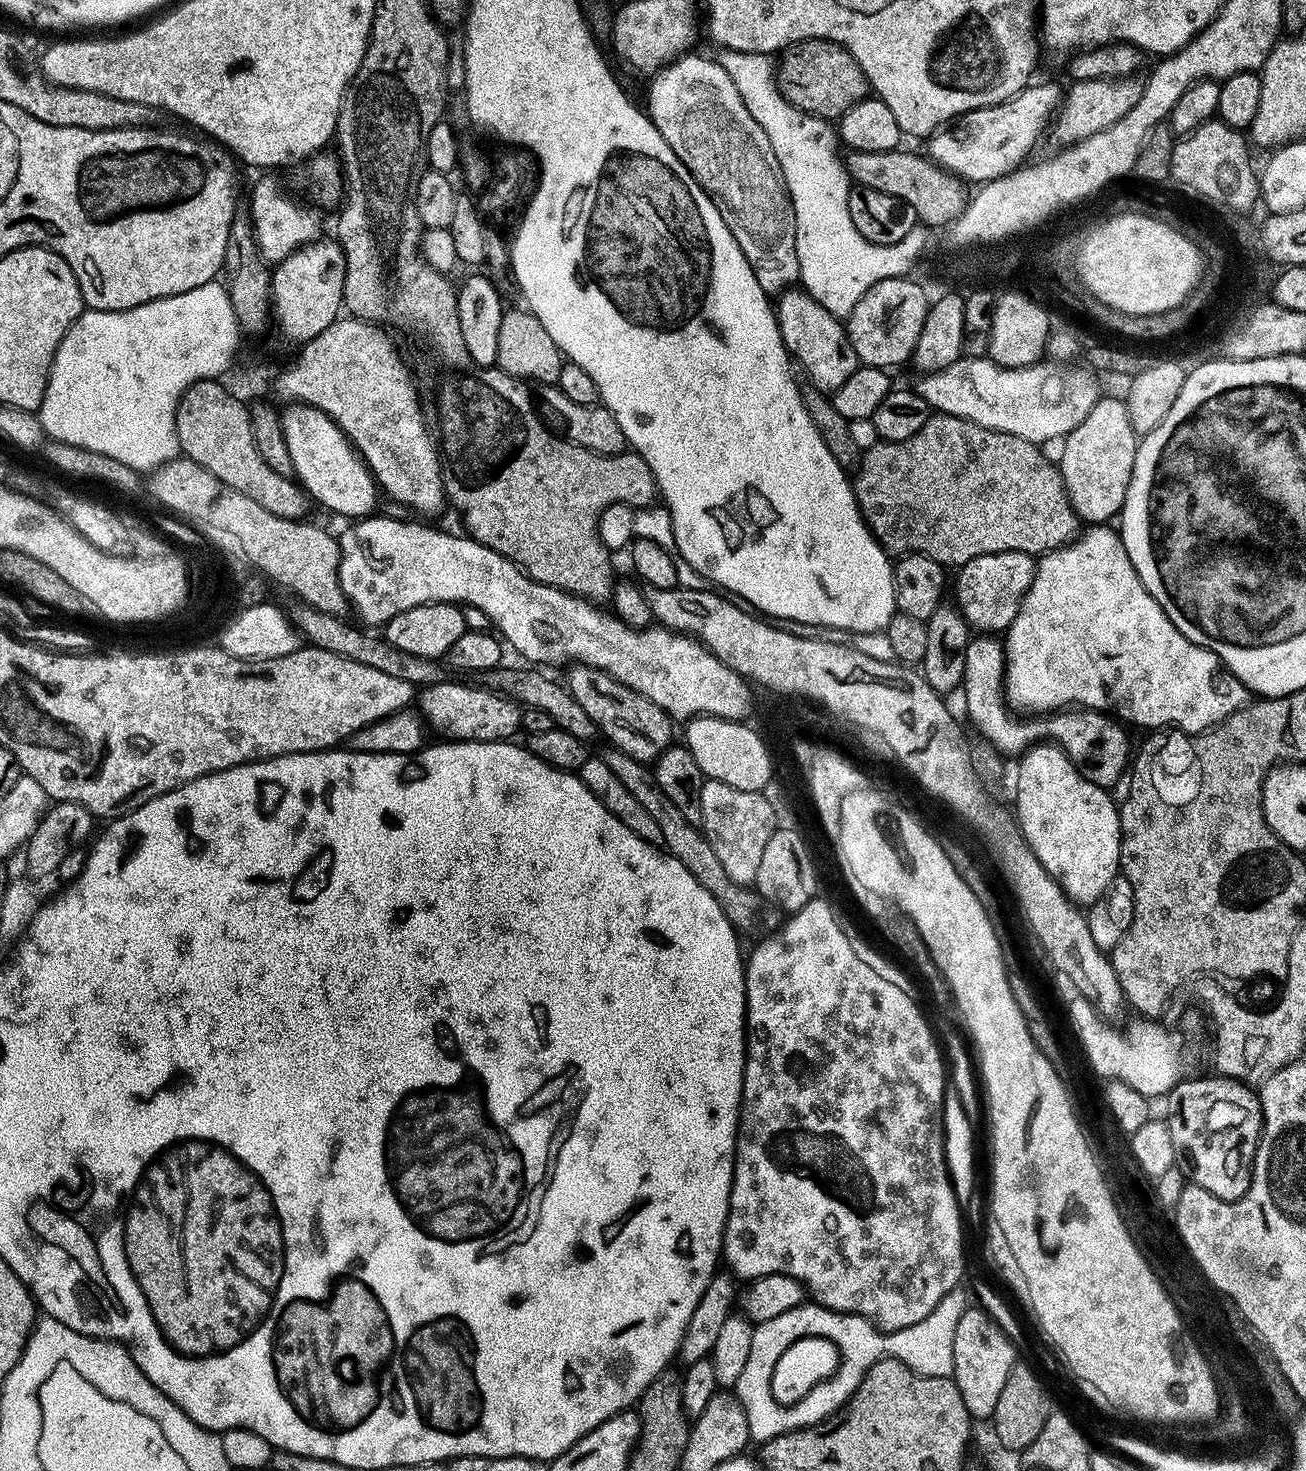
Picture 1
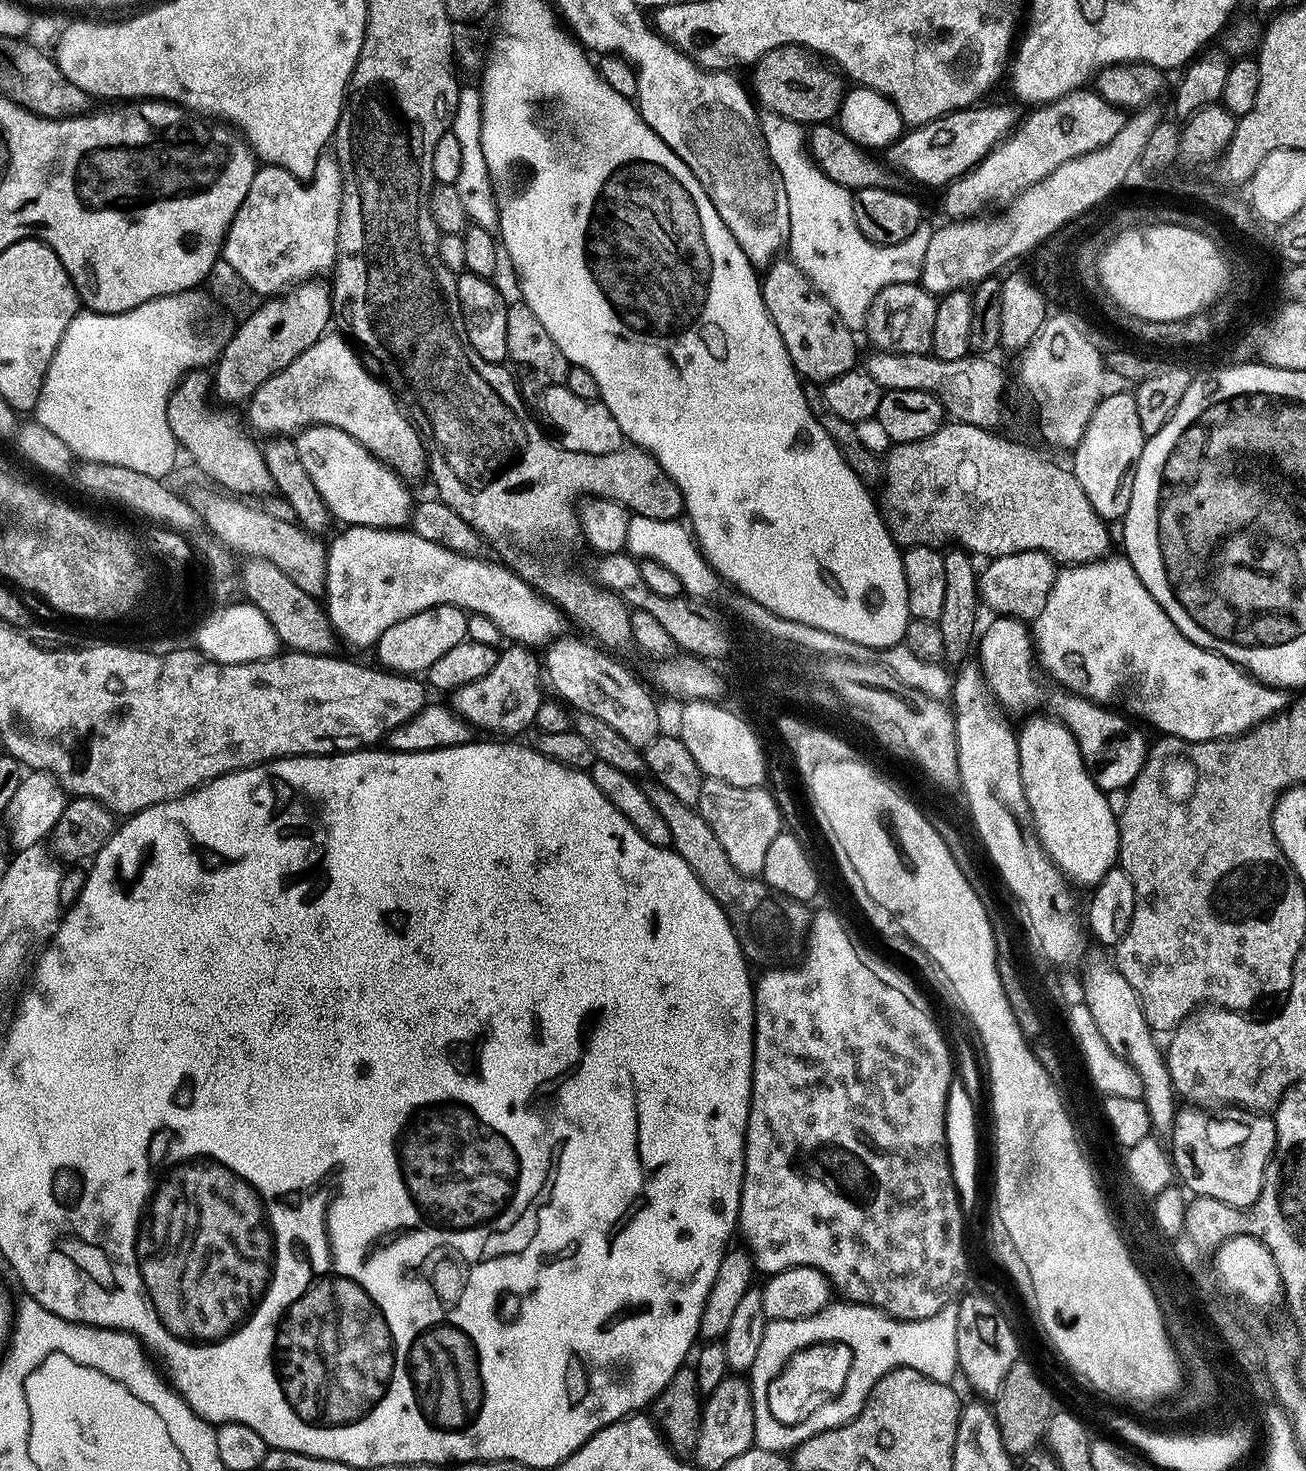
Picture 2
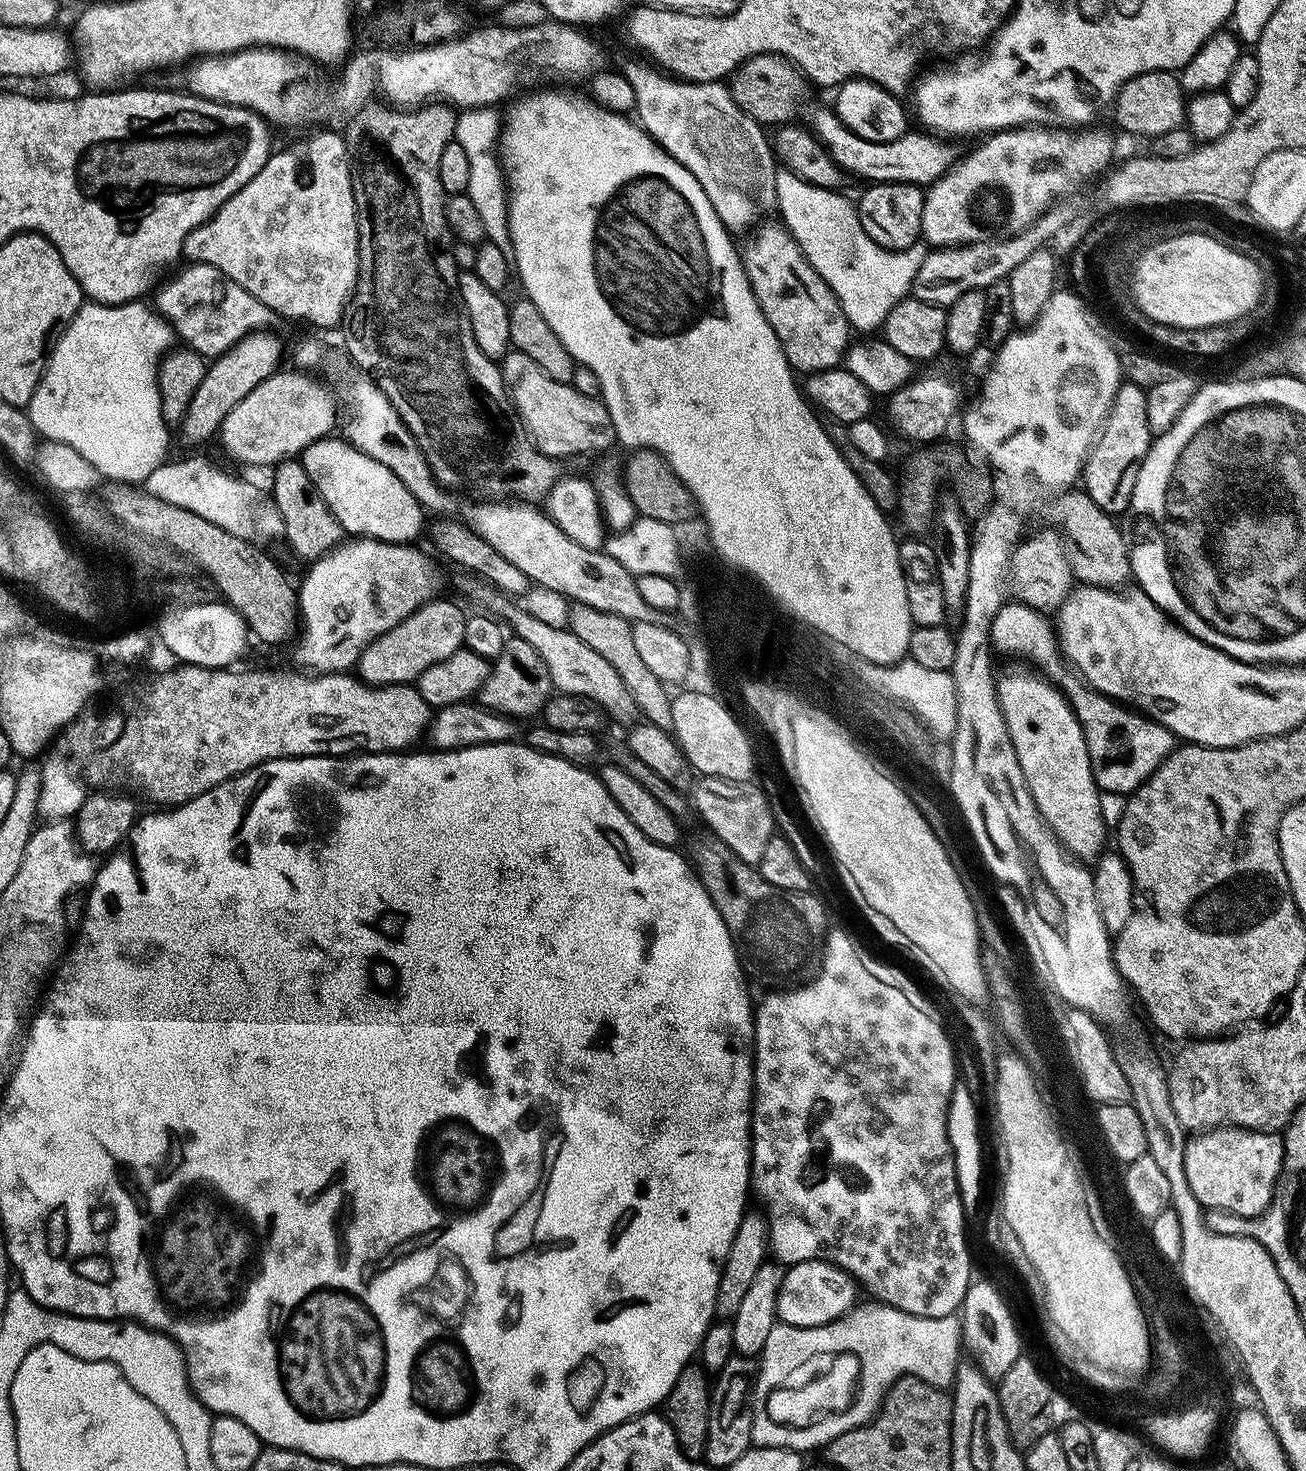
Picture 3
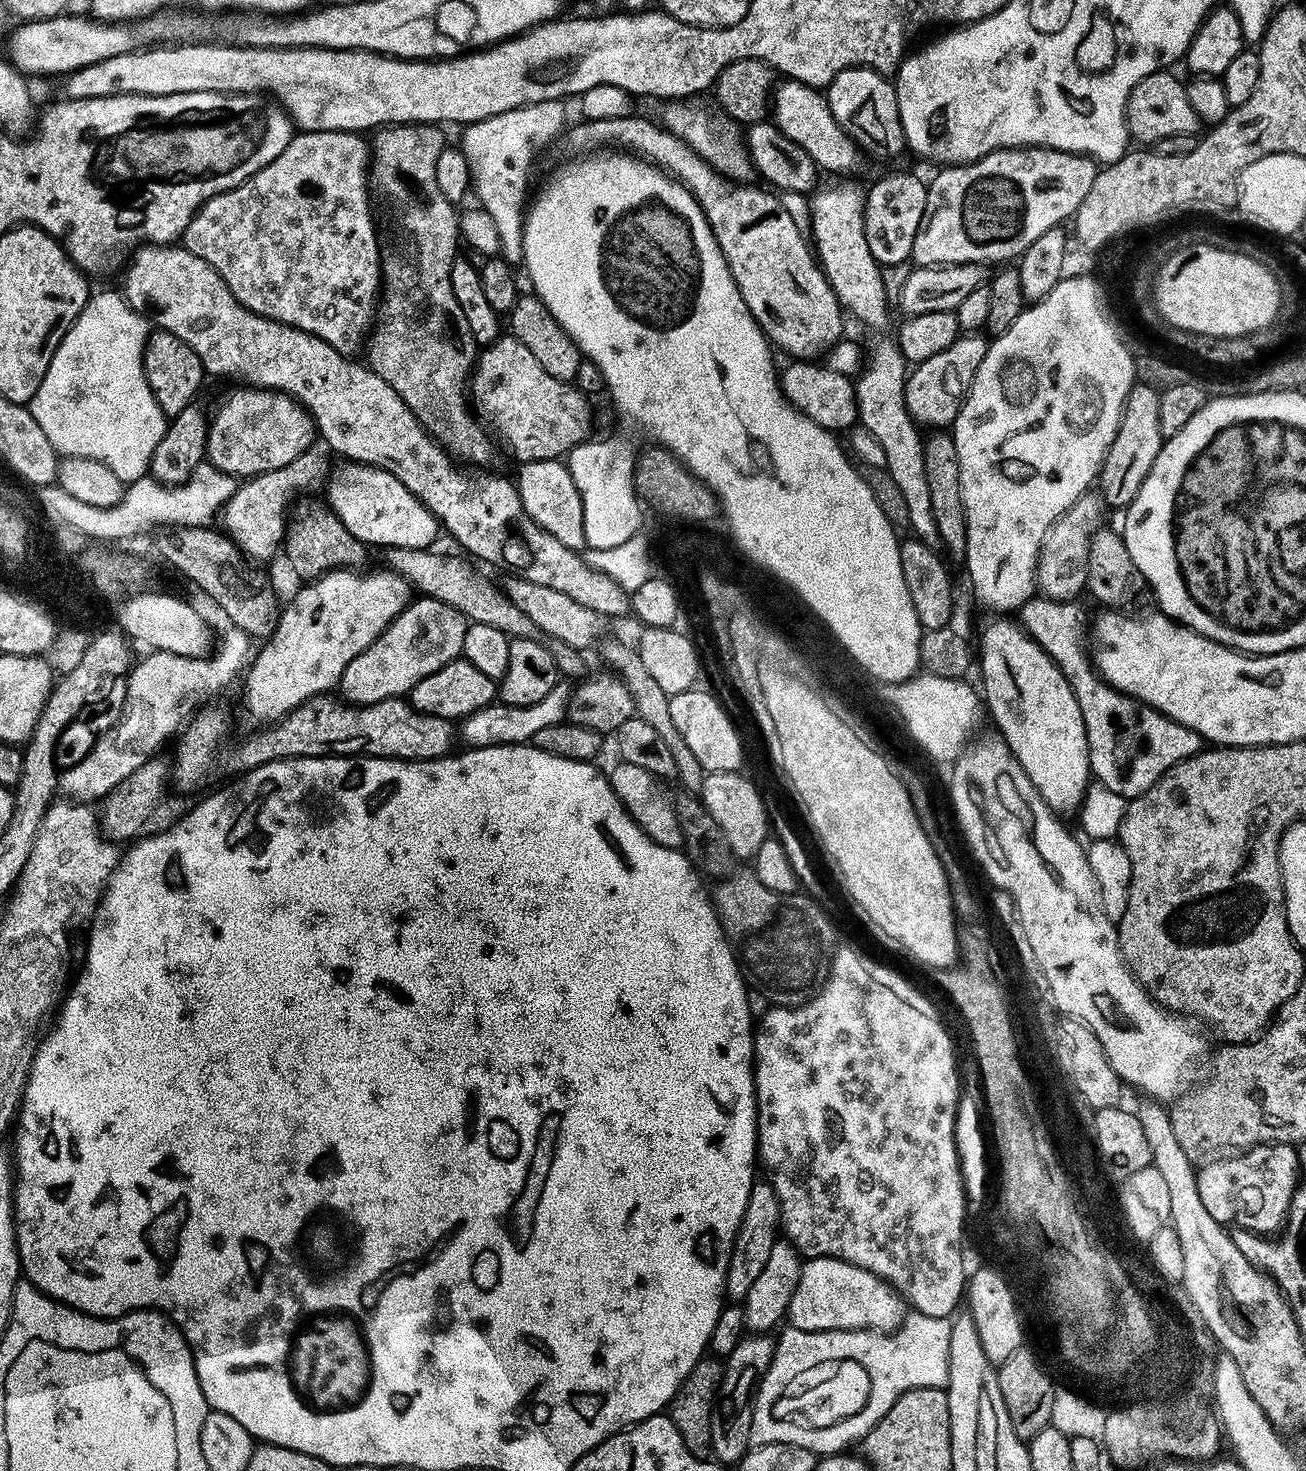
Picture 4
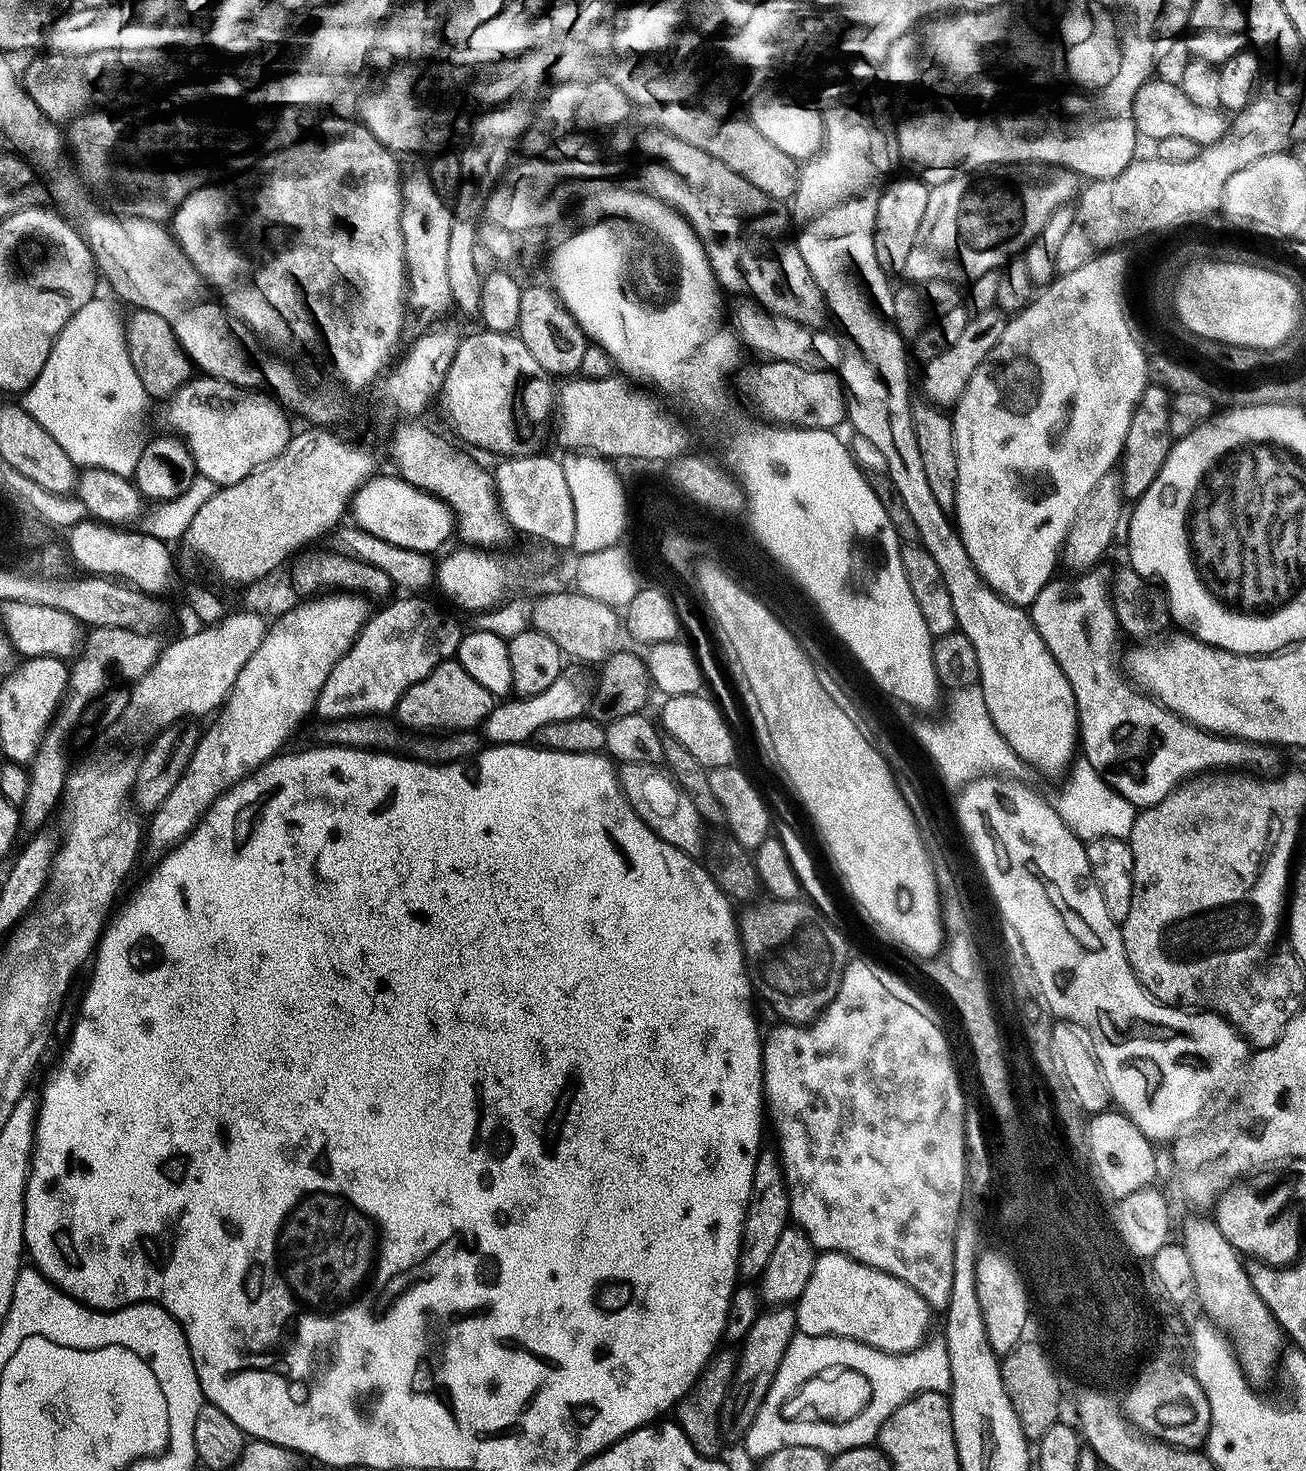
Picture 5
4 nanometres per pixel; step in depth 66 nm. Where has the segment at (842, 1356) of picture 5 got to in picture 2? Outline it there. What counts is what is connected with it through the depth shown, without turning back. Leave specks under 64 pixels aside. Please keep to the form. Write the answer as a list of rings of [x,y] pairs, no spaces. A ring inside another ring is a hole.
[[[829,1303],[828,1307],[823,1308],[818,1314],[806,1318],[770,1320],[765,1323],[762,1343],[758,1349],[758,1358],[754,1358],[754,1366],[750,1369],[755,1447],[765,1448],[767,1452],[784,1454],[794,1449],[801,1440],[810,1439],[821,1427],[821,1418],[804,1422],[803,1428],[798,1430],[790,1426],[778,1426],[774,1413],[766,1406],[764,1386],[770,1380],[772,1370],[790,1368],[796,1358],[786,1358],[788,1350],[794,1350],[802,1344],[822,1338],[822,1340],[828,1340],[834,1344],[822,1344],[820,1348],[838,1344],[849,1348],[850,1365],[856,1377],[855,1382],[846,1386],[838,1398],[839,1419],[844,1422],[854,1419],[860,1413],[864,1401],[868,1399],[869,1386],[878,1383],[880,1377],[892,1368],[913,1368],[943,1384],[952,1384],[957,1379],[958,1310],[955,1303],[942,1306],[942,1310],[938,1310],[938,1314],[921,1320],[894,1320],[885,1312],[881,1312],[878,1308],[872,1308],[868,1304],[836,1303]]]

